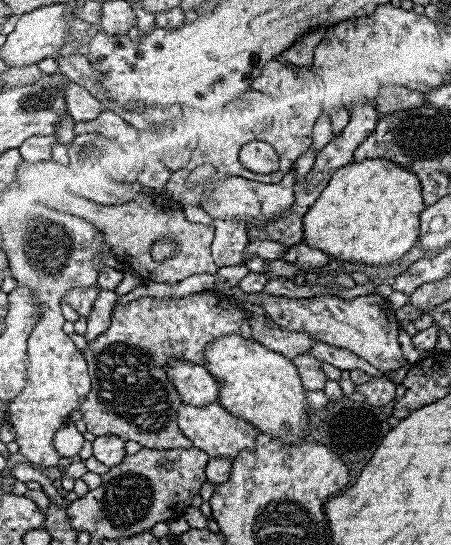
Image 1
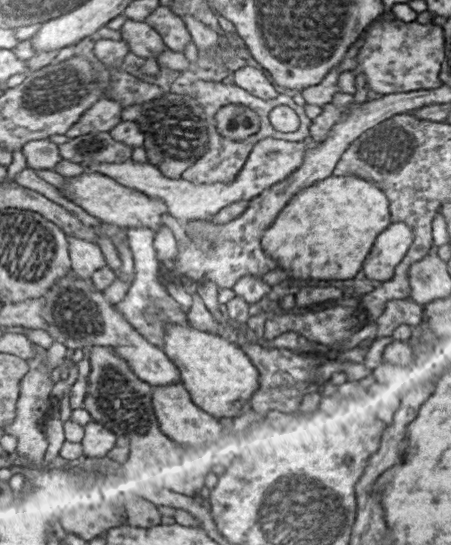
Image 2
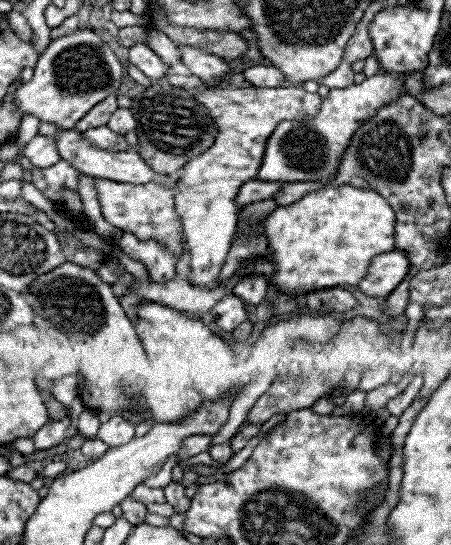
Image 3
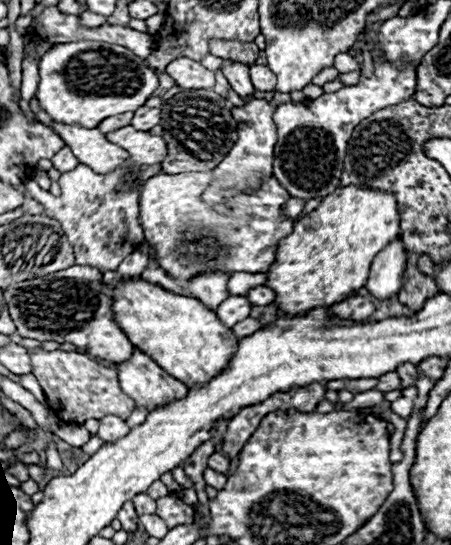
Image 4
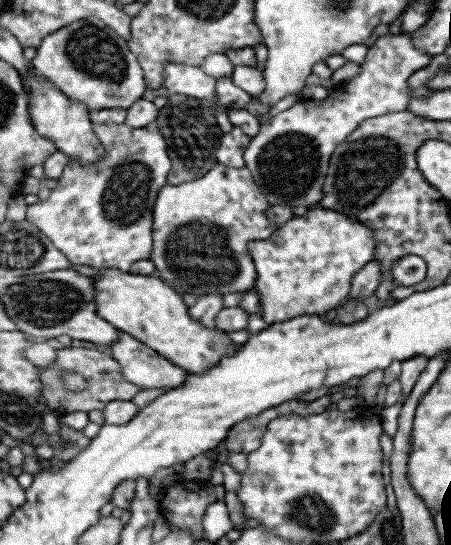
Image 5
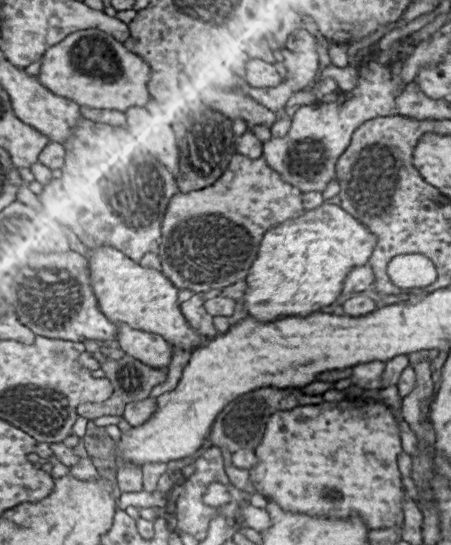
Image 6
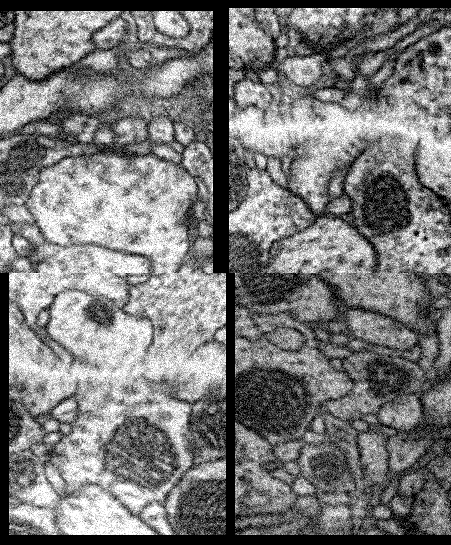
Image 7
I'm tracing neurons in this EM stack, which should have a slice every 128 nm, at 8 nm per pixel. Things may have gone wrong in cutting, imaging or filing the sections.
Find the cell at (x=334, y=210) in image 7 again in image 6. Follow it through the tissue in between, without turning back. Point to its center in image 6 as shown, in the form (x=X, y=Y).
(x=310, y=200)

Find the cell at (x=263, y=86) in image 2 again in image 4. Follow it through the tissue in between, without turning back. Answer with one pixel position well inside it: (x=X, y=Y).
(x=263, y=79)

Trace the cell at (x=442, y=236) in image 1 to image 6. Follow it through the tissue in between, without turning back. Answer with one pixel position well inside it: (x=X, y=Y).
(x=359, y=279)

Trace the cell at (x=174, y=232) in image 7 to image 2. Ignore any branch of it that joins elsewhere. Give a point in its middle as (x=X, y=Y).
(x=297, y=496)

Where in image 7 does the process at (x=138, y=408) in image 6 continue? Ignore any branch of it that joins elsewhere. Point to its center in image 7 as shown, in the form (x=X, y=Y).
(x=403, y=414)

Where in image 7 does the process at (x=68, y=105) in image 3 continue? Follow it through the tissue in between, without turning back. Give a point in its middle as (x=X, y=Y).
(x=96, y=331)

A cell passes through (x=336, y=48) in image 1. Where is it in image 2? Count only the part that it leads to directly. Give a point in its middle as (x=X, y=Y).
(x=401, y=59)

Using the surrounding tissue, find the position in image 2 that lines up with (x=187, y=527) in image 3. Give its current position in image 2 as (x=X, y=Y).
(x=206, y=529)

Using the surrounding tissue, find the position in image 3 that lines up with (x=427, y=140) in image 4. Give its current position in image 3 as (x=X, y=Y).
(x=425, y=160)

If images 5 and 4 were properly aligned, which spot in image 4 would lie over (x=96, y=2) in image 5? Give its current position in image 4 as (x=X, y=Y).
(x=105, y=19)

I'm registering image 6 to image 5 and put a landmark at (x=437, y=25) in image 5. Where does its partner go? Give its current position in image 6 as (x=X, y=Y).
(x=445, y=23)

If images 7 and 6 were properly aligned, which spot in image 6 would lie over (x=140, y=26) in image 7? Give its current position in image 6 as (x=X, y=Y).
(x=372, y=283)

